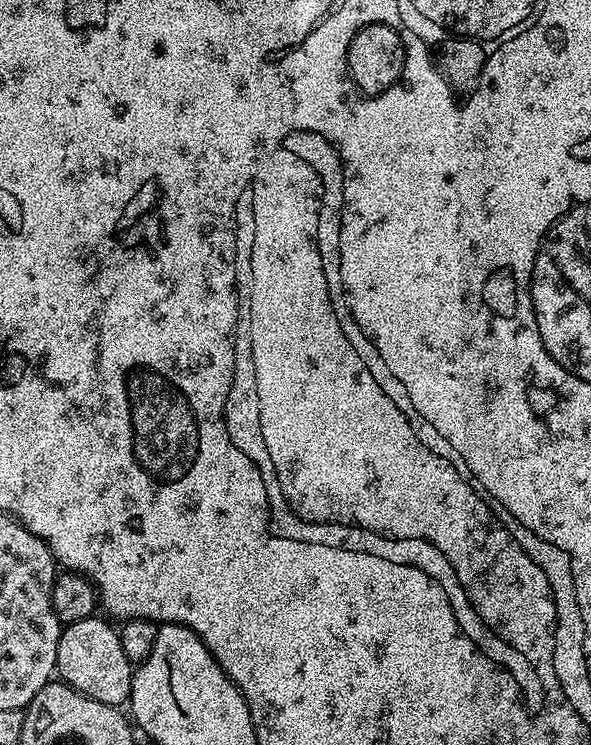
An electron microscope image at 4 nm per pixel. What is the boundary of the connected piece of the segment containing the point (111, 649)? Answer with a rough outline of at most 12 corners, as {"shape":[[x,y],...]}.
{"shape":[[99,615],[63,625],[56,672],[124,706],[134,665]]}

